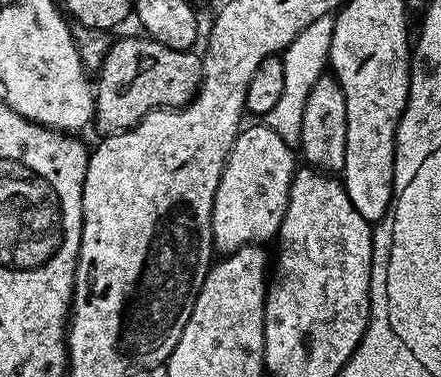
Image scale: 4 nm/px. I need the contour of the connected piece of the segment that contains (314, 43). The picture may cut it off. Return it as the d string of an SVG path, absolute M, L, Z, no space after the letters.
M332 16L318 18L318 22L310 22L294 42L284 49L282 59L286 75L282 81L282 95L278 98L278 106L270 110L262 117L274 134L285 140L287 144L295 145L302 134L302 110L306 106L306 100L310 98L310 90L314 90L314 82L318 82L320 76L325 75L328 51L332 45Z

